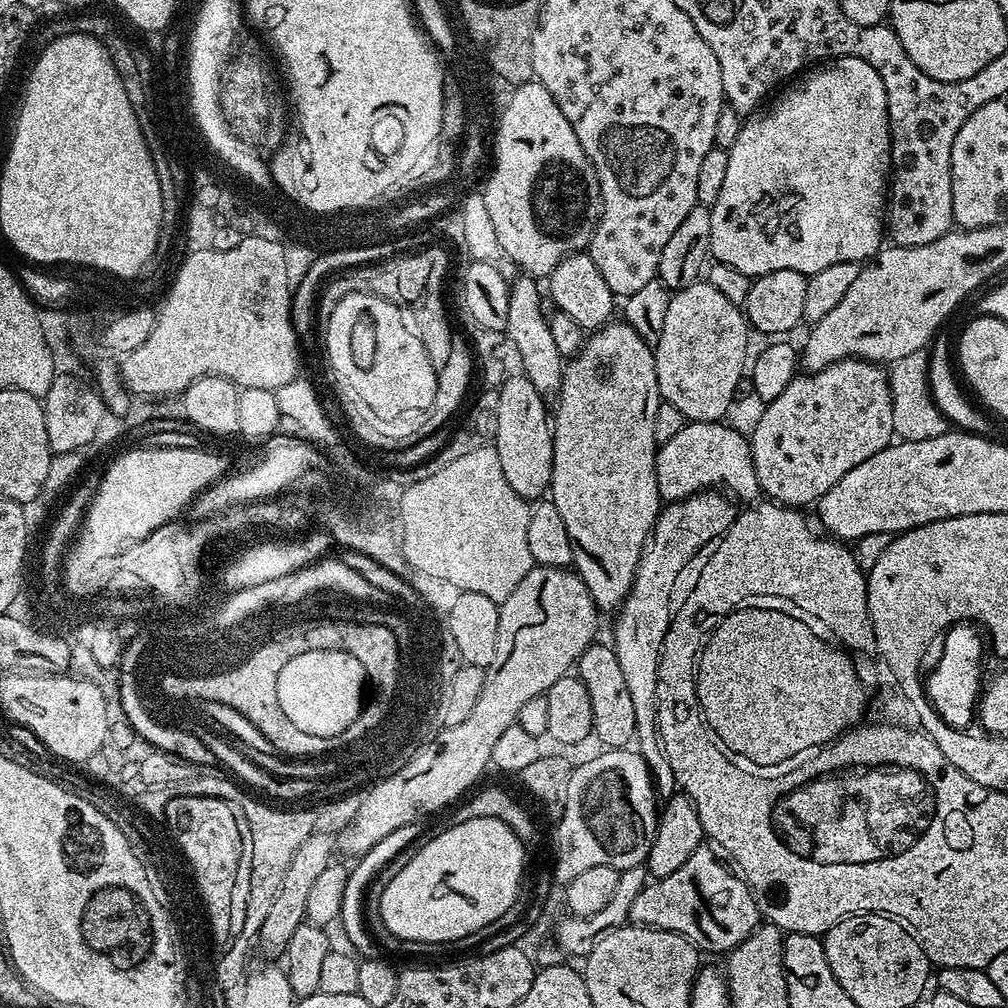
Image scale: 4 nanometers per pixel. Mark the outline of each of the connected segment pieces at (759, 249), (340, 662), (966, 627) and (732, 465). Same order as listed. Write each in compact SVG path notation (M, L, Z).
M841 56L838 62L829 63L827 66L816 66L811 70L805 71L803 74L797 75L779 95L780 94L781 96L778 97L769 108L767 108L767 106L761 107L759 110L751 113L751 115L741 123L740 129L738 130L738 136L734 138L732 145L726 149L728 153L726 176L722 178L721 189L718 190L718 196L710 206L710 242L708 243L708 251L711 259L718 264L734 266L734 270L742 270L742 274L749 278L755 278L762 274L770 274L774 270L798 270L802 275L810 277L818 270L826 270L826 266L834 266L835 264L855 264L857 262L867 261L869 258L875 256L882 247L882 241L880 241L880 236L882 240L882 213L886 208L886 177L890 172L890 149L892 147L892 138L888 135L886 92L882 86L882 78L878 78L878 70L874 70L874 66L870 66L870 62L862 62L862 58Z
M340 648L299 654L296 658L290 658L278 674L278 706L282 706L282 714L286 714L290 723L308 734L342 734L342 730L358 718L365 696L366 677L362 662Z
M961 622L952 625L941 639L942 650L934 670L927 673L924 687L925 695L932 708L951 728L967 729L966 726L974 720L976 707L980 696L980 670L984 646L978 631L973 625Z
M693 420L657 447L656 481L661 501L682 500L705 490L723 490L737 501L748 500L744 502L755 501L761 495L749 437L726 425L714 420Z

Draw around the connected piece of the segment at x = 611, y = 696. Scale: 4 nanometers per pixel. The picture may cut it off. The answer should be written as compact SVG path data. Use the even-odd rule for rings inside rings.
M593 642L578 661L580 681L588 688L592 711L591 735L597 736L605 749L624 750L633 743L636 735L634 706L630 703L630 690L626 690L626 680L622 678L613 647L600 643Z

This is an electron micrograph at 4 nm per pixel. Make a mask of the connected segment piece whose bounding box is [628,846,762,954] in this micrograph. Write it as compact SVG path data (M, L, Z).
M708 846L694 850L694 854L690 854L684 865L674 870L674 874L661 880L653 879L644 885L630 906L628 920L636 926L661 928L685 936L703 951L705 948L708 952L726 954L736 948L757 928L762 917L748 885L711 850Z

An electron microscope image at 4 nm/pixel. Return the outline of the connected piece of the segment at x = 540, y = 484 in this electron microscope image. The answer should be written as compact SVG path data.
M523 374L509 375L508 379L498 389L498 402L495 413L494 447L498 454L498 462L510 490L525 498L540 498L549 491L552 482L552 429L550 414L544 410L545 399L541 397L534 386Z

